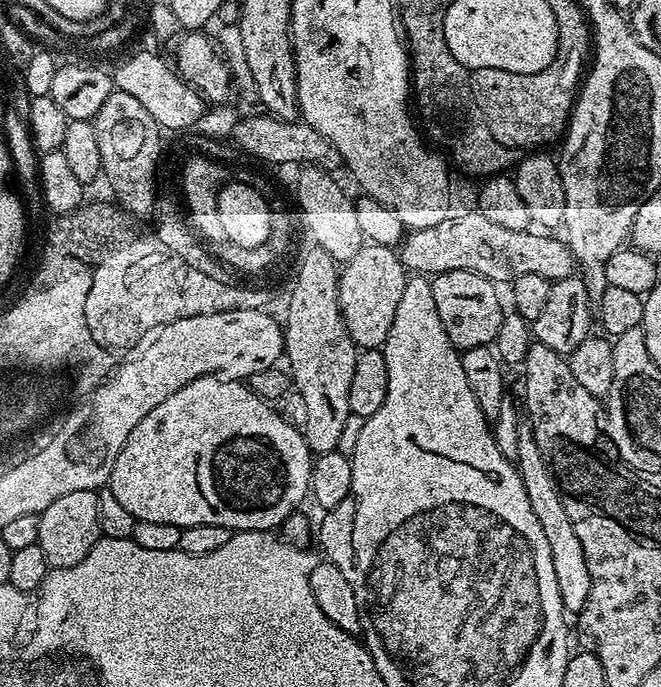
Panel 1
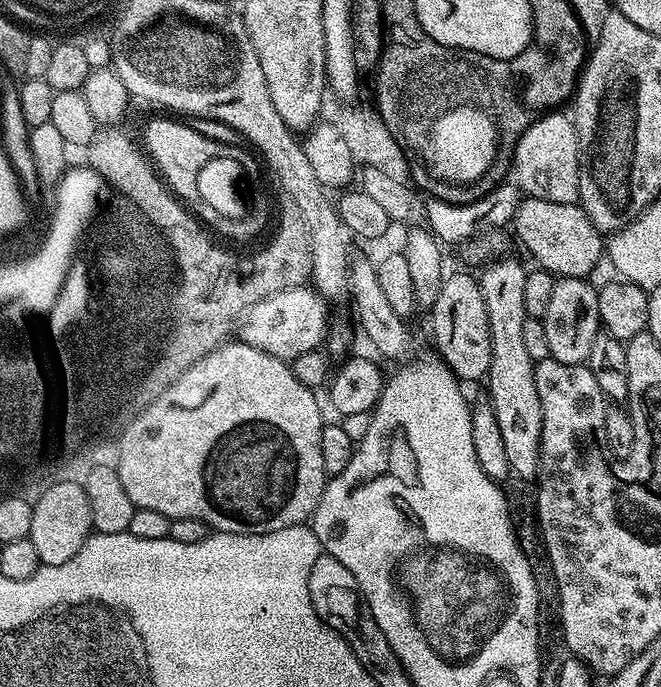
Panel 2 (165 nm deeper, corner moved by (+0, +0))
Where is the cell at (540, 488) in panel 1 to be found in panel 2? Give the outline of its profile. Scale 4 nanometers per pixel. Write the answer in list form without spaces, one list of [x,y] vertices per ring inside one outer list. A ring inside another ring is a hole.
[[[496,258],[479,273],[482,298],[486,302],[486,318],[490,322],[490,370],[486,377],[488,384],[487,399],[494,406],[494,414],[498,418],[498,427],[502,433],[502,443],[506,449],[506,458],[510,461],[512,472],[520,475],[528,482],[535,481],[540,470],[540,439],[542,438],[542,402],[538,402],[538,386],[534,386],[534,370],[536,365],[526,351],[526,341],[522,339],[522,322],[530,317],[526,314],[526,293],[522,286],[526,286],[528,272],[516,260]]]

